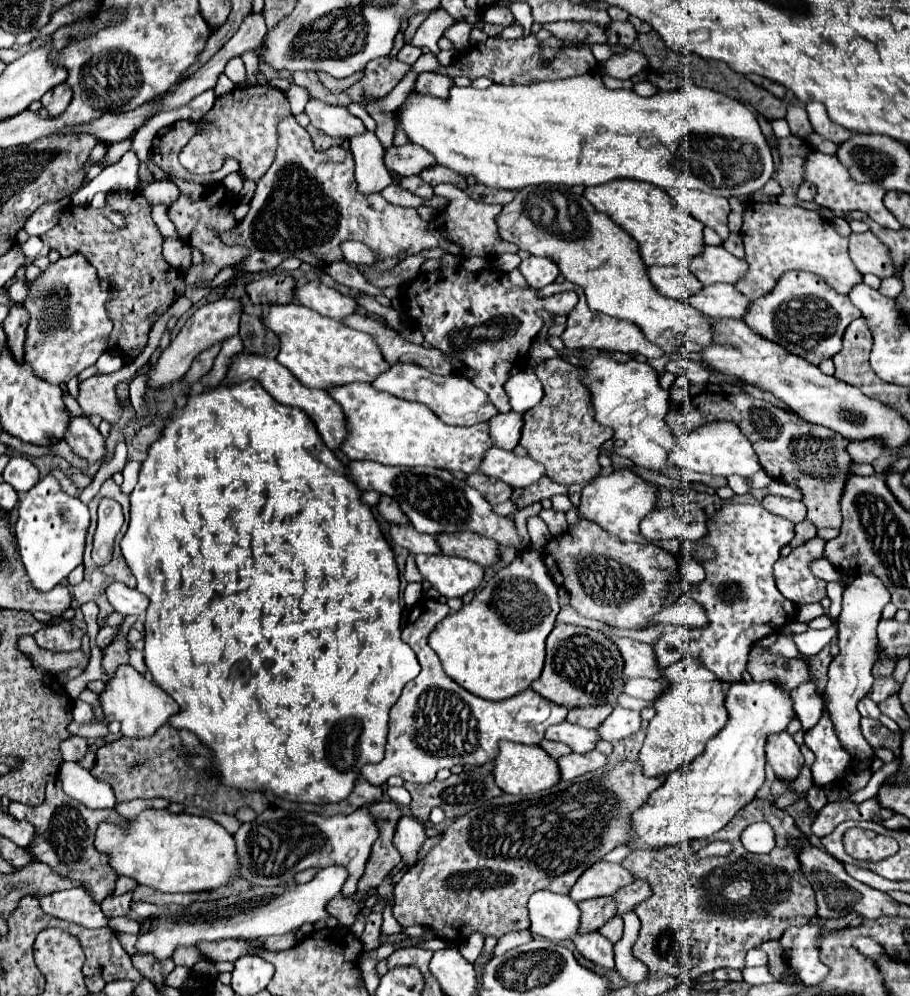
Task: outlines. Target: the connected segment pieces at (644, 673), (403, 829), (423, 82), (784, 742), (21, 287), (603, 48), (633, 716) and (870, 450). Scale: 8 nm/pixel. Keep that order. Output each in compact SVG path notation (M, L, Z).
M613 639L625 659L625 675L627 677L647 677L661 679L661 669L657 665L657 657L651 645L633 641L633 639Z
M401 817L395 829L393 845L397 847L405 863L413 863L417 859L417 853L423 843L425 843L423 825L415 817Z
M419 73L415 83L417 93L427 93L439 99L447 99L447 93L451 87L453 87L453 79L437 73Z
M787 731L767 737L765 753L775 775L783 777L785 781L791 781L799 775L799 769L803 767L803 755Z
M15 281L15 283L9 287L7 295L9 295L9 299L11 299L13 305L21 305L23 299L25 299L25 295L27 295L27 291L29 291L27 281Z
M605 43L605 45L593 45L591 47L591 51L593 51L593 55L595 55L595 59L599 61L599 63L603 63L603 61L607 61L607 59L611 59L615 53L613 53L613 49Z
M615 707L613 713L605 719L605 723L597 729L597 733L605 741L617 741L617 739L625 739L625 737L637 733L639 727L641 727L639 711Z
M875 439L857 441L857 443L847 445L847 453L851 455L855 463L873 463L883 453L883 445Z

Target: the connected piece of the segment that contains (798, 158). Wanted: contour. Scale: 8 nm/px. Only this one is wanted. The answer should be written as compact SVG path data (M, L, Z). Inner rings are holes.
M789 135L785 139L779 139L779 151L781 151L781 167L775 169L773 179L783 187L782 197L779 203L783 205L799 205L805 209L818 212L820 205L814 201L800 201L796 194L799 185L803 183L803 157L811 153L811 147L795 137Z

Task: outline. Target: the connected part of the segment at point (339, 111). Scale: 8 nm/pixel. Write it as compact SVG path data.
M309 99L305 105L305 113L309 115L311 123L325 131L327 135L333 137L345 137L351 139L359 133L365 133L365 125L361 119L357 119L355 115L351 115L347 111L347 107L335 107L331 103L319 101L319 99Z

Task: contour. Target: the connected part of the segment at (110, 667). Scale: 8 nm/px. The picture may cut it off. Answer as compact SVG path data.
M115 639L109 647L103 649L103 669L107 671L109 677L115 675L115 669L119 665L125 665L129 663L129 643L125 639Z

